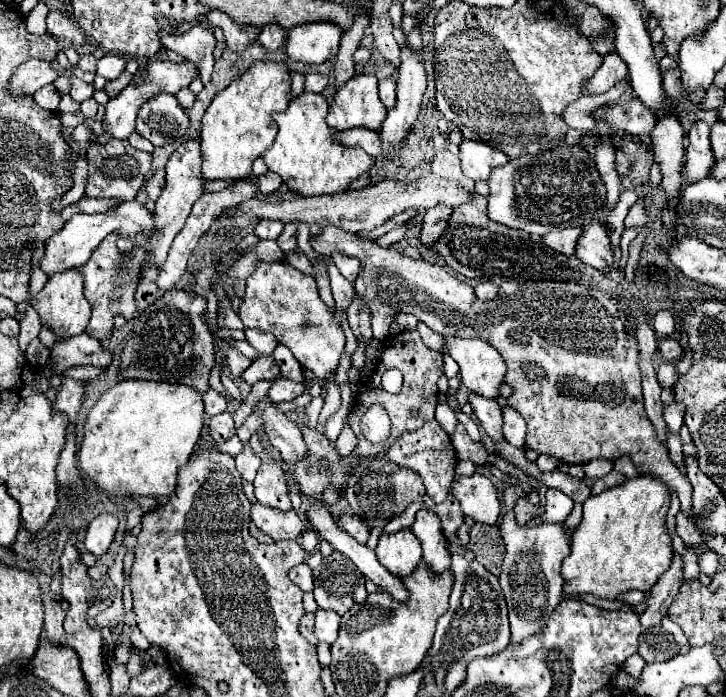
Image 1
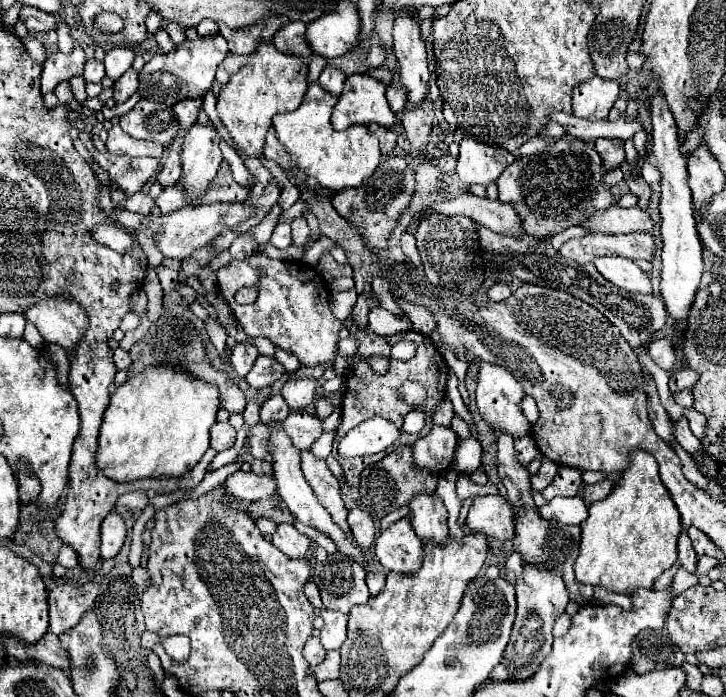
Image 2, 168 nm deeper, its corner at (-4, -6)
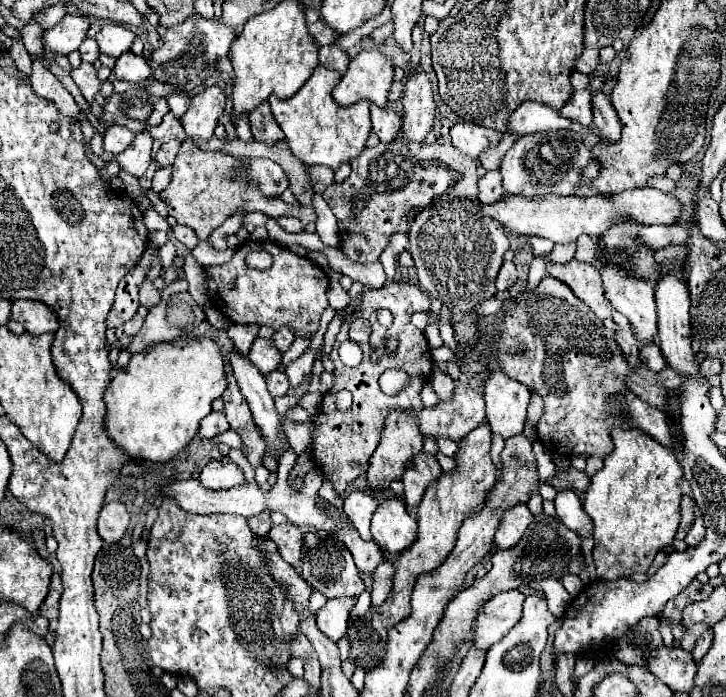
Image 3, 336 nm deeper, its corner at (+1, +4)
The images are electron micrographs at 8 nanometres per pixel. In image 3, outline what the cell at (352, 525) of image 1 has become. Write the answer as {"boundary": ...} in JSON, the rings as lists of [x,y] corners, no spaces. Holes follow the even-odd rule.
{"boundary":[[[360,490],[350,492],[344,498],[344,508],[342,510],[352,520],[354,528],[358,530],[362,540],[372,540],[370,520],[372,520],[372,514],[374,514],[376,508],[378,508],[378,500],[374,496],[368,496],[366,492],[360,492]]]}

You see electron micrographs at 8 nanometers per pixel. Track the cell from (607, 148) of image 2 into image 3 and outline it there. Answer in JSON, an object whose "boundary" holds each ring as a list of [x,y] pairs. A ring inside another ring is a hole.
{"boundary":[[[594,92],[592,100],[592,112],[594,112],[594,130],[600,138],[606,140],[618,140],[620,138],[620,120],[618,114],[610,102],[610,96],[604,92]]]}

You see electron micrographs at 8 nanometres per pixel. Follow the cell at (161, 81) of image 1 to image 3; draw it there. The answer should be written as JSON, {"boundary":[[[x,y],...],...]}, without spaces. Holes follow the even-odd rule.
{"boundary":[[[200,14],[188,16],[182,24],[174,24],[174,28],[158,26],[158,34],[162,36],[164,46],[154,50],[148,60],[152,68],[152,80],[174,86],[182,92],[192,92],[208,76],[212,76],[218,60],[228,56],[230,44],[236,38],[236,30],[226,28],[220,18],[202,18]]]}

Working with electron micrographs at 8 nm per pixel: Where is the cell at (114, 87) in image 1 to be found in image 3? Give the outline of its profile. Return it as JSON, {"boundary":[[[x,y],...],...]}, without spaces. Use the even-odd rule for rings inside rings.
{"boundary":[[[124,52],[114,66],[114,74],[118,80],[128,80],[128,82],[142,82],[152,76],[150,66],[144,56],[136,56],[134,52]]]}

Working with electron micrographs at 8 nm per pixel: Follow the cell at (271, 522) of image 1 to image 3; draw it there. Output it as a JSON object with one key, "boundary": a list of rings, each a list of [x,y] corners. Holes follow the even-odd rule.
{"boundary":[[[290,524],[272,526],[268,538],[276,542],[280,556],[290,566],[300,564],[300,558],[302,558],[302,530],[298,526],[290,526]]]}

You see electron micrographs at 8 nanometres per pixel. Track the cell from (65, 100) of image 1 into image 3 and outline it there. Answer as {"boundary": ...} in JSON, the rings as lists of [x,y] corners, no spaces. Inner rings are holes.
{"boundary":[[[82,62],[78,68],[72,70],[72,78],[76,82],[76,86],[80,88],[82,96],[88,100],[88,102],[94,102],[94,94],[100,90],[100,80],[96,76],[96,70],[92,64],[86,64]]]}

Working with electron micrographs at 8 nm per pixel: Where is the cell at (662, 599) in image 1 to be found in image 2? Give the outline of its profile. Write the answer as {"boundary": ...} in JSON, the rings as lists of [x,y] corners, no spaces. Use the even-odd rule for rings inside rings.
{"boundary":[[[685,530],[679,536],[679,544],[677,544],[677,552],[679,552],[679,566],[687,572],[695,572],[697,570],[697,554],[691,548],[691,540],[685,534]]]}

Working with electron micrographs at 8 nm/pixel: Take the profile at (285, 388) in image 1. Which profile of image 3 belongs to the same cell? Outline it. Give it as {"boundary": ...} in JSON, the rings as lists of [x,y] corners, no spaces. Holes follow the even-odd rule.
{"boundary":[[[308,348],[300,358],[292,360],[288,366],[286,366],[286,376],[290,380],[290,384],[296,388],[300,386],[312,372],[312,362],[314,362],[314,356],[316,352],[312,348]]]}

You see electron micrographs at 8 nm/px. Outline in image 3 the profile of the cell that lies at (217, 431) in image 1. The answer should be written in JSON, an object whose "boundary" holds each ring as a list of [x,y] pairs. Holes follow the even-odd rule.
{"boundary":[[[210,412],[206,418],[202,418],[200,422],[200,430],[198,430],[198,436],[202,440],[210,440],[222,432],[226,432],[230,426],[224,418],[224,412]]]}

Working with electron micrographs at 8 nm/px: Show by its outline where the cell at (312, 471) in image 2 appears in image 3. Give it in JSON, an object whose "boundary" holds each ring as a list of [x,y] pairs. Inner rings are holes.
{"boundary":[[[346,524],[340,530],[336,530],[334,536],[346,544],[346,548],[352,552],[352,558],[354,558],[358,570],[364,576],[372,576],[374,570],[384,562],[384,554],[376,546],[376,542],[362,540],[352,524]]]}

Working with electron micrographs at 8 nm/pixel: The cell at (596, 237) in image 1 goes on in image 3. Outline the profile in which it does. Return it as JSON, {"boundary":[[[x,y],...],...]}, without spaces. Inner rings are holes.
{"boundary":[[[604,264],[600,268],[602,274],[602,284],[604,284],[604,292],[606,292],[606,300],[628,318],[628,322],[634,328],[634,336],[640,342],[656,342],[656,334],[658,334],[658,324],[656,324],[656,302],[654,302],[654,284],[646,282],[642,278],[632,278],[628,276],[624,270],[616,268],[614,264]]]}

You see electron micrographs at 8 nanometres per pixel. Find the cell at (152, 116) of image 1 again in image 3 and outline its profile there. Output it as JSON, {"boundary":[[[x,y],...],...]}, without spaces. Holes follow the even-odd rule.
{"boundary":[[[128,90],[122,94],[112,94],[102,106],[102,116],[98,130],[104,132],[112,124],[126,126],[132,132],[158,126],[168,112],[164,98],[156,98],[142,90]]]}

